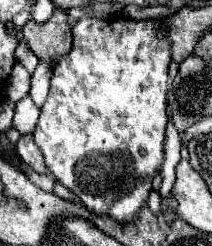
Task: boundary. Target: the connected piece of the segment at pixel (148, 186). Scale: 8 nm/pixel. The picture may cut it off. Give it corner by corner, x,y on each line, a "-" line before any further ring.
82,18
72,26
72,50
52,66
50,92
42,106
34,140
44,152
52,176
70,188
90,212
110,214
118,222
136,218
152,190
152,176
164,162
164,130
168,122
166,92
172,42
158,20

